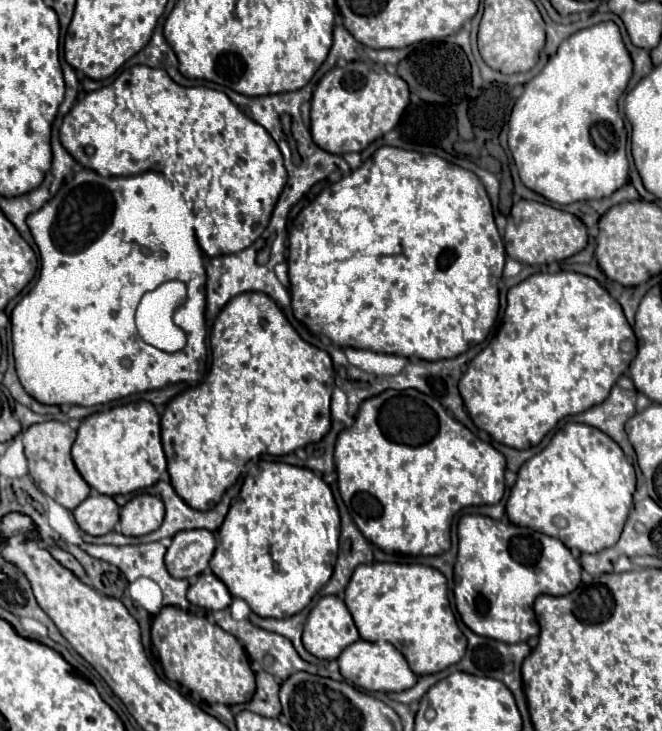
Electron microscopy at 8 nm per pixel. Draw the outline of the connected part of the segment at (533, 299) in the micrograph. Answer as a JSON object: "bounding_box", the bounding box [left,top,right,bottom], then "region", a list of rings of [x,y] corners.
{"bounding_box":[460,272,636,450],"region":[[[556,272],[556,274],[532,274],[530,278],[526,278],[524,282],[512,286],[508,290],[508,306],[506,306],[506,312],[504,312],[504,320],[502,320],[502,326],[500,330],[496,332],[496,336],[492,338],[492,342],[476,356],[472,358],[472,362],[468,364],[464,376],[460,378],[460,394],[464,398],[464,404],[466,404],[466,410],[472,418],[472,422],[476,424],[476,428],[482,428],[486,430],[496,442],[500,444],[506,444],[510,448],[518,448],[518,450],[524,450],[524,448],[530,448],[530,446],[536,446],[540,444],[540,440],[558,424],[558,420],[562,420],[564,416],[574,416],[574,414],[580,414],[600,402],[606,400],[610,388],[616,384],[616,380],[628,370],[632,358],[636,356],[636,334],[632,330],[632,326],[628,324],[624,312],[622,312],[622,306],[590,276],[584,276],[584,274],[576,274],[576,272]]]}

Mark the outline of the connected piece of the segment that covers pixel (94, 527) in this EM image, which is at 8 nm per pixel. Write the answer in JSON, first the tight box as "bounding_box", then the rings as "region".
{"bounding_box":[74,496,120,536],"region":[[[88,496],[74,512],[78,526],[90,536],[102,536],[114,530],[120,508],[110,496]]]}

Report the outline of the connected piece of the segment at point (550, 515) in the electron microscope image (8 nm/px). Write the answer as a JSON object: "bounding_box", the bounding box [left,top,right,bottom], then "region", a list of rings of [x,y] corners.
{"bounding_box":[506,422,634,552],"region":[[[568,422],[562,430],[554,434],[550,444],[540,454],[524,462],[524,466],[518,470],[518,480],[512,486],[506,502],[506,514],[512,524],[526,526],[548,536],[556,536],[568,548],[576,548],[580,552],[600,552],[618,542],[628,512],[632,508],[634,490],[634,466],[626,460],[620,446],[610,436],[604,436],[604,432],[600,432],[598,428]]]}

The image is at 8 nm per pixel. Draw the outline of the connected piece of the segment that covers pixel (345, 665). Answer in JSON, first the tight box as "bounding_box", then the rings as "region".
{"bounding_box":[338,640,416,692],"region":[[[358,640],[340,654],[338,664],[340,664],[340,674],[344,676],[346,682],[368,692],[402,692],[416,684],[416,674],[410,670],[404,656],[388,642],[376,644]]]}

